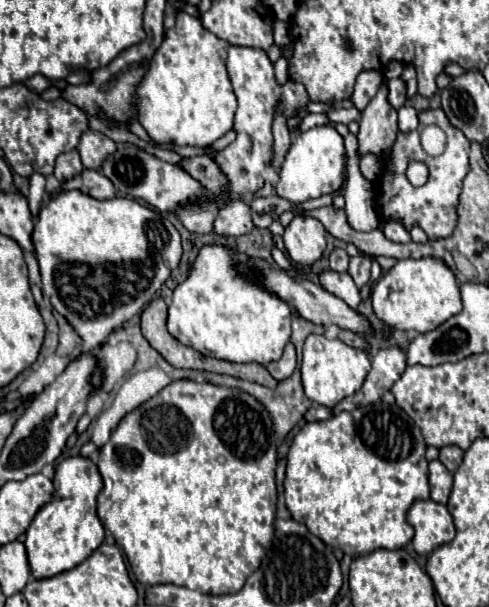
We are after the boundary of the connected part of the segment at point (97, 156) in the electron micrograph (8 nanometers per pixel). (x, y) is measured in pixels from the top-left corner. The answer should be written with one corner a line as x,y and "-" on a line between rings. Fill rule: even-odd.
88,128
88,132
84,132
84,136
80,136
78,152
80,152
82,164
86,168
100,170
100,164
104,162
104,158
110,156
112,152
116,152
116,144
108,136

